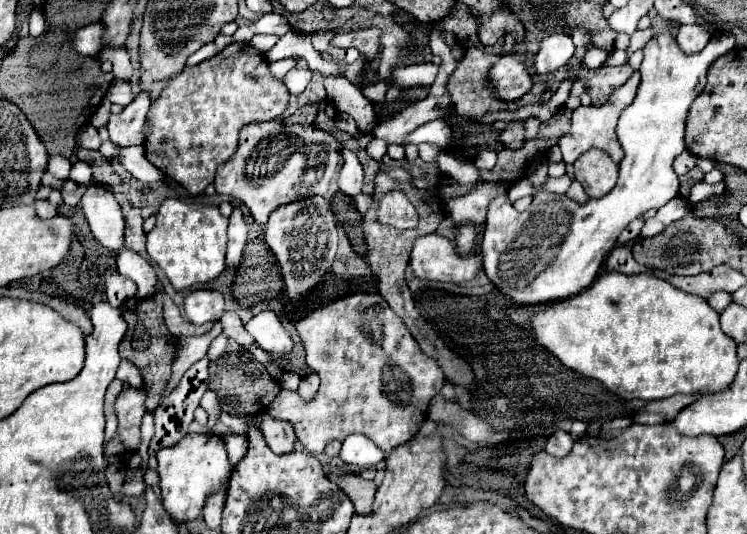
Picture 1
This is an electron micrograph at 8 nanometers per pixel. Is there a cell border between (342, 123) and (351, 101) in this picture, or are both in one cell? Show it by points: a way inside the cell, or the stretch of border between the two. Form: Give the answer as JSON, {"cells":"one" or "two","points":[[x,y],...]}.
{"cells":"two","points":[[339,112],[346,112],[349,116],[352,116],[359,130],[364,133]]}

